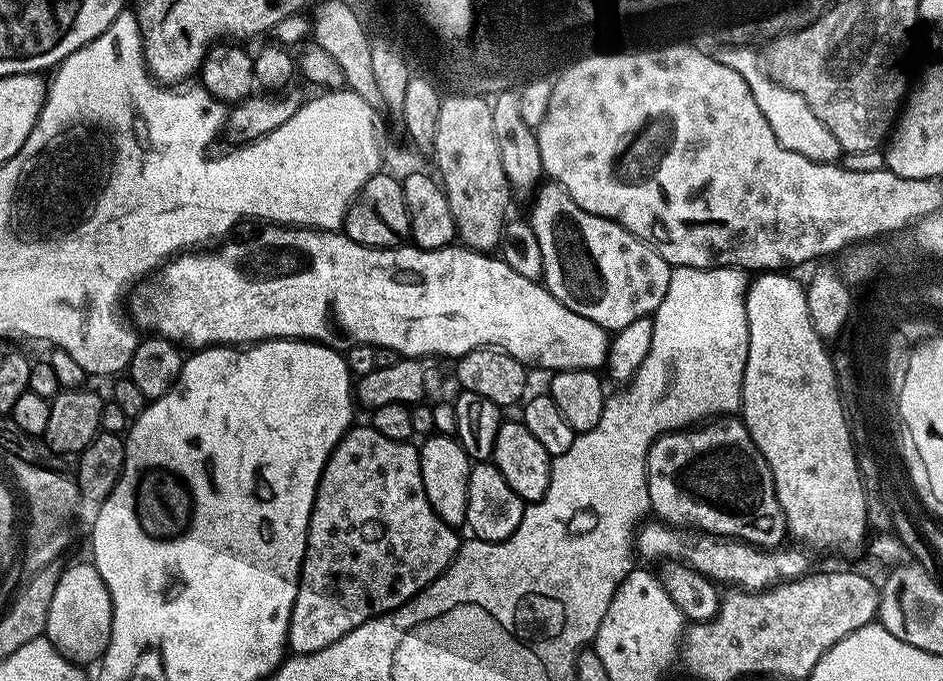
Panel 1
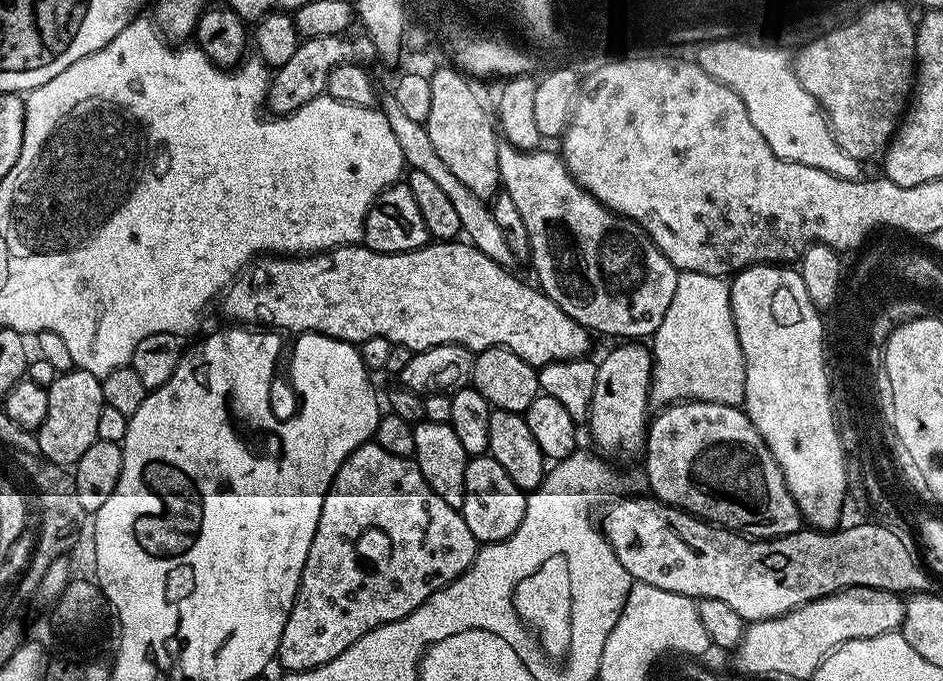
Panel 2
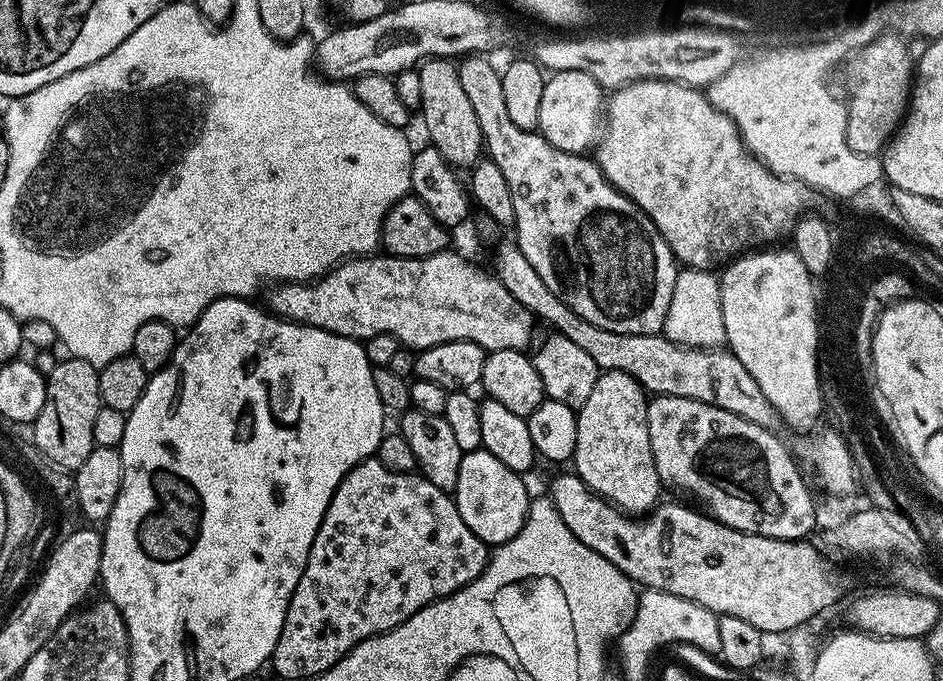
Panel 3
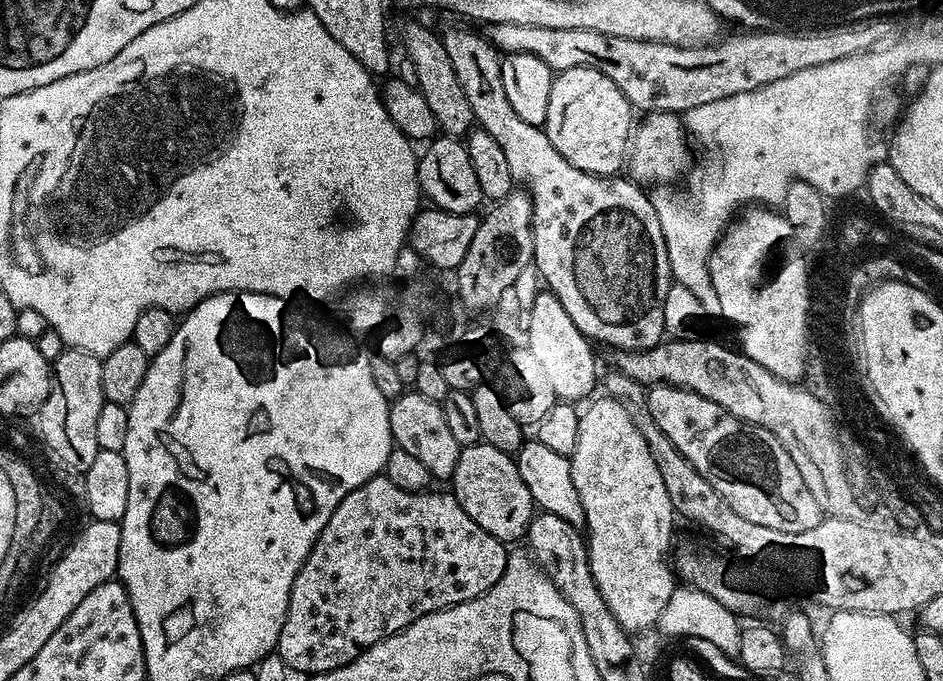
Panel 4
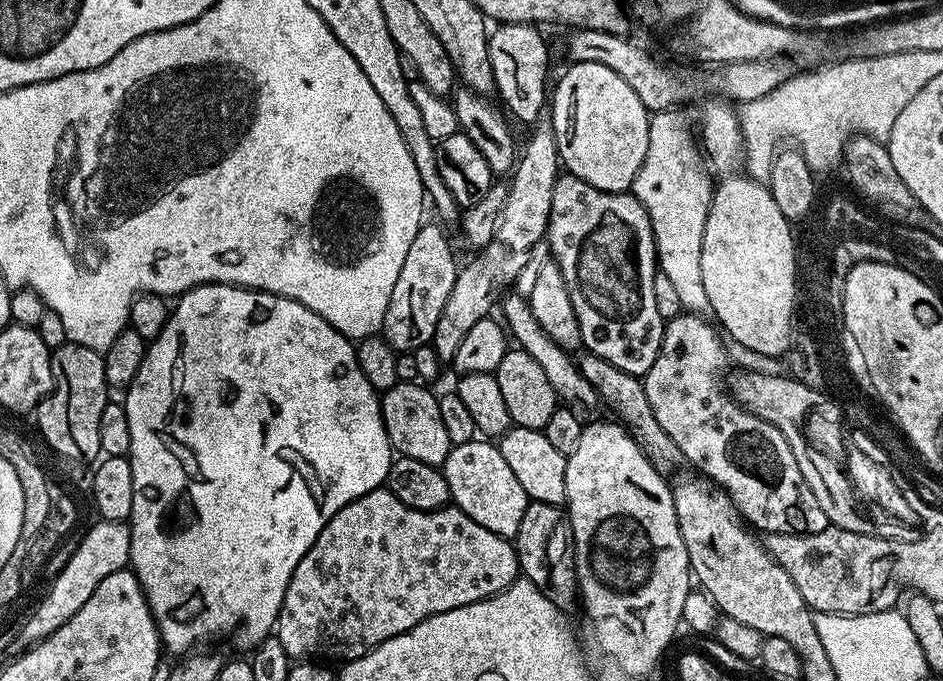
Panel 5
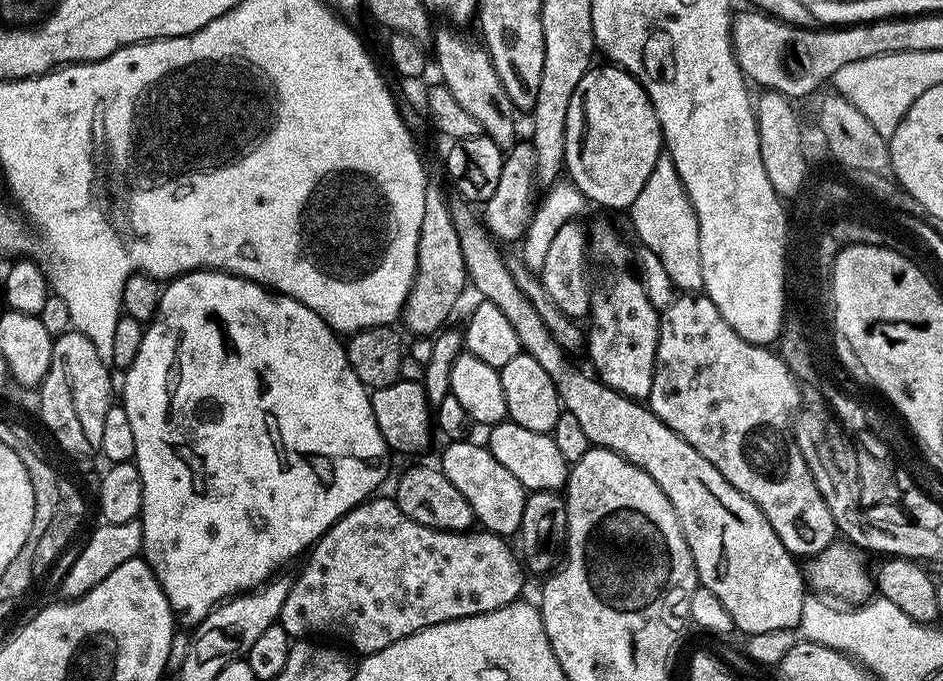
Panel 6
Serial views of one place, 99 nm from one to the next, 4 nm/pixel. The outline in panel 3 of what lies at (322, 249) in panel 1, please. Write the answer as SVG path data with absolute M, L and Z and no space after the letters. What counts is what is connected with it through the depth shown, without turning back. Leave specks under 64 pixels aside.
M445 250L433 256L390 256L369 254L359 258L348 258L336 265L332 271L319 277L315 282L281 284L271 289L267 307L275 315L305 324L311 328L325 328L339 336L350 336L353 340L365 341L371 336L392 336L405 348L423 350L438 346L442 342L478 342L488 352L527 349L533 343L532 312L502 286L502 282L491 271L483 272L476 264L471 264L464 256L453 250Z

